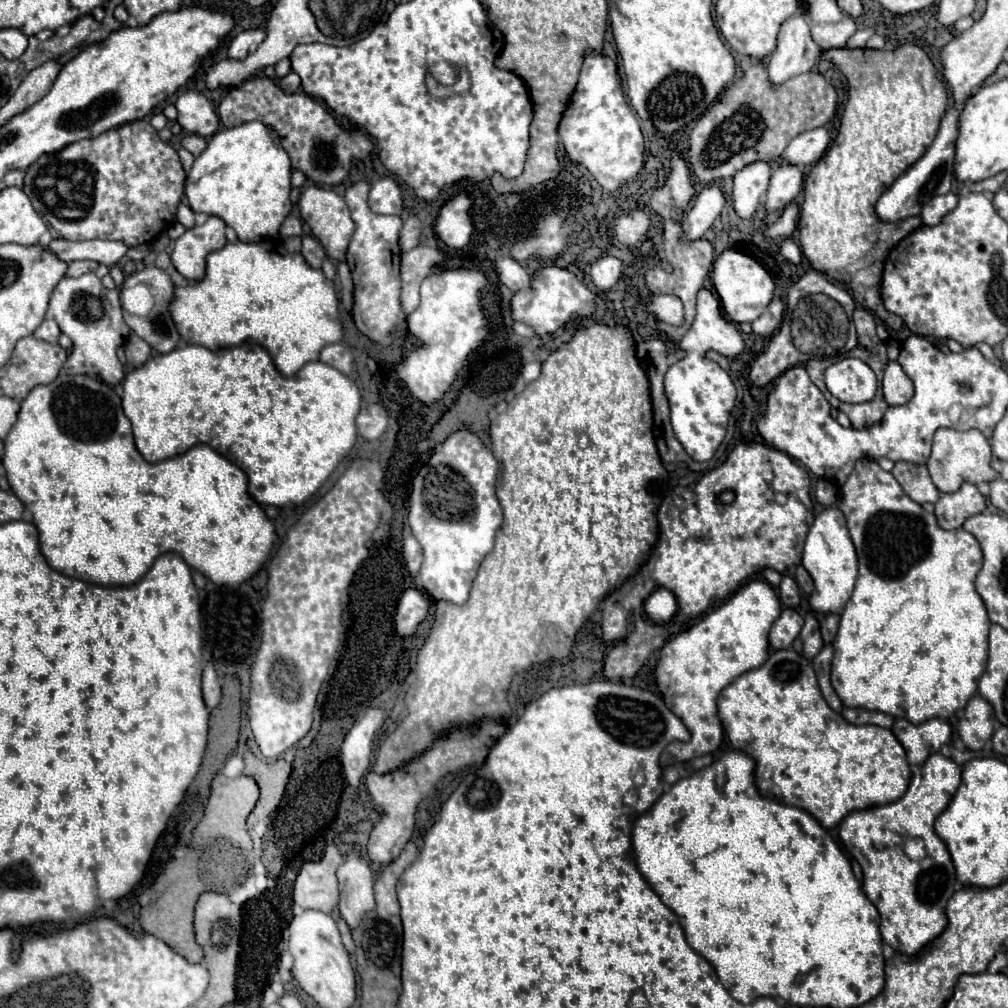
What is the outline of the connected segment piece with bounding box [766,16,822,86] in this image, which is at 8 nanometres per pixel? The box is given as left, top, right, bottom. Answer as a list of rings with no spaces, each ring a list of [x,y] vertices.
[[[796,16],[788,18],[778,34],[778,46],[768,60],[768,82],[780,86],[786,80],[810,72],[820,58],[822,50],[810,36],[808,22],[796,22]]]

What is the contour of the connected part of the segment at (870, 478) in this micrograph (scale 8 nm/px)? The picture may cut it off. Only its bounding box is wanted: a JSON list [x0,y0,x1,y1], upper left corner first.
[832,460,990,724]

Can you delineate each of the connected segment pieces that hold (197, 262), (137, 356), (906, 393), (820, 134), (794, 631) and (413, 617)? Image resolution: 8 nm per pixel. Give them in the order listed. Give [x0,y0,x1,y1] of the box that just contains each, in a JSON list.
[[172,216,226,280],[124,334,152,368],[882,362,914,406],[780,128,830,166],[770,608,804,650],[394,588,428,636]]

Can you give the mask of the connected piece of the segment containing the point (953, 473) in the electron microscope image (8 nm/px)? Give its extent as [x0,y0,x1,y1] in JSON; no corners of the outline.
[926,428,1000,492]

